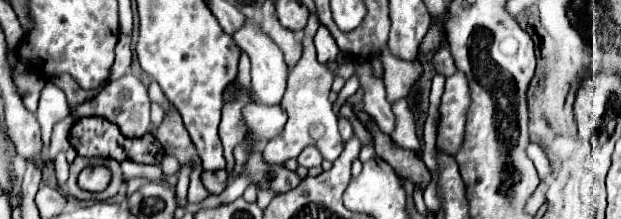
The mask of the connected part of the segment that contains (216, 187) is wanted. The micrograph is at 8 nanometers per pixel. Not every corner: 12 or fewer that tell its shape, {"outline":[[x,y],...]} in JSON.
{"outline":[[203,171],[201,181],[209,195],[227,187],[227,171]]}

